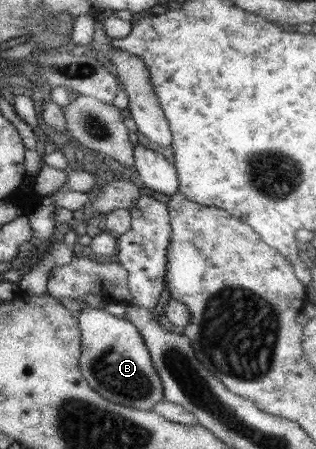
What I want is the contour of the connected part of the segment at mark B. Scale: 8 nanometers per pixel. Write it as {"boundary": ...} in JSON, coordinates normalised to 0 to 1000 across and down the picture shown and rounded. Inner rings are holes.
{"boundary":[[[275,682],[234,706],[253,735],[250,824],[282,864],[358,900],[478,915],[478,906],[516,889],[516,864],[427,726],[326,688]]]}

